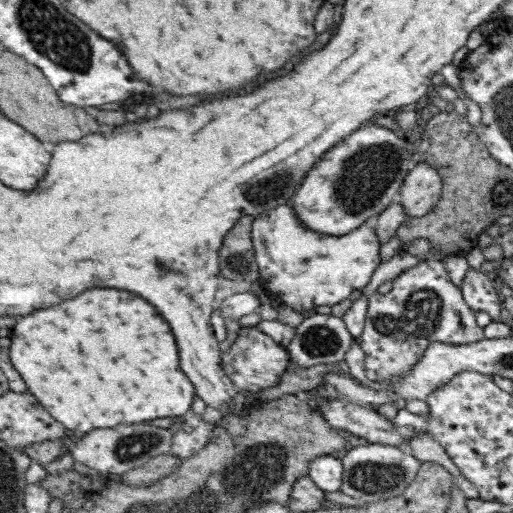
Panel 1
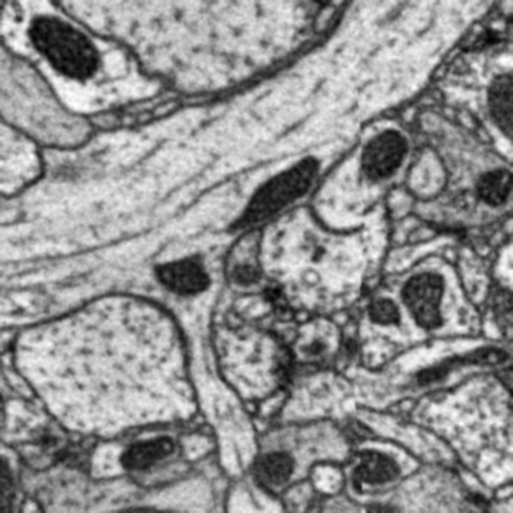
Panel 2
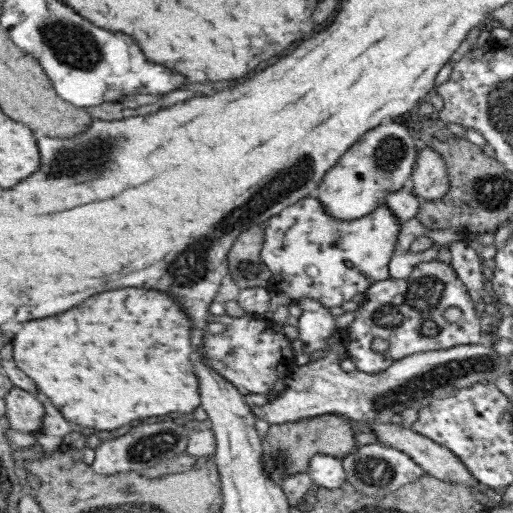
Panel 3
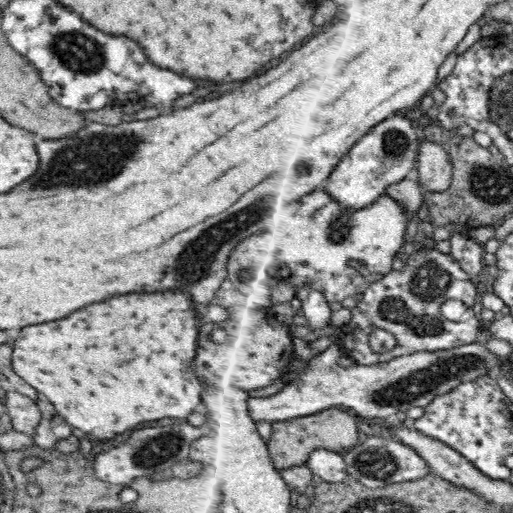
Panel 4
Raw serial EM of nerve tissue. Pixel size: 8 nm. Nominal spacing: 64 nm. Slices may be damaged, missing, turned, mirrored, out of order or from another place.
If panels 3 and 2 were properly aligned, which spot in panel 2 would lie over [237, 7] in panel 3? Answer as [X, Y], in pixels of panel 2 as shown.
[237, 14]

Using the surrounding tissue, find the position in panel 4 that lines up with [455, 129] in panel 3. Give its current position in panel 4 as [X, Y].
[456, 124]

